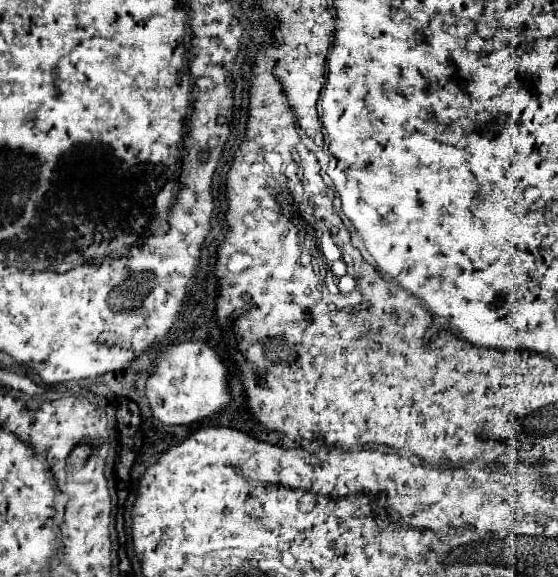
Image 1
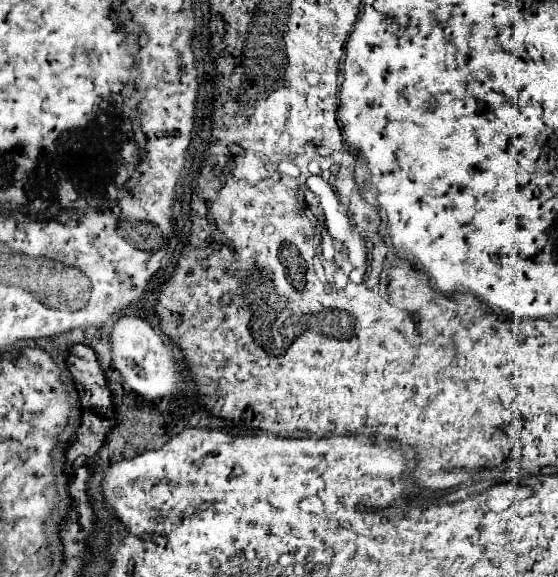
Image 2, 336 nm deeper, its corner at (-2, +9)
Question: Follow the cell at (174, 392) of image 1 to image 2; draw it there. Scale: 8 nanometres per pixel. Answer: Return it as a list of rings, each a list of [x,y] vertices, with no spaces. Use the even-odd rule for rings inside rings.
[[[120,316],[110,330],[110,350],[112,364],[122,374],[124,382],[146,400],[156,400],[170,396],[184,384],[184,376],[172,358],[172,348],[164,346],[164,340],[156,330],[138,316]]]

